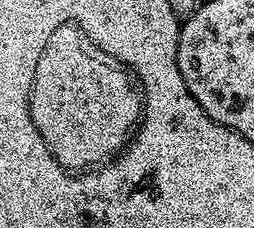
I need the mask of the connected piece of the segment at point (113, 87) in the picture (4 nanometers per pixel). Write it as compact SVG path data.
M75 24L50 32L28 97L30 116L56 157L69 172L95 168L128 145L142 121L142 91L133 75Z

